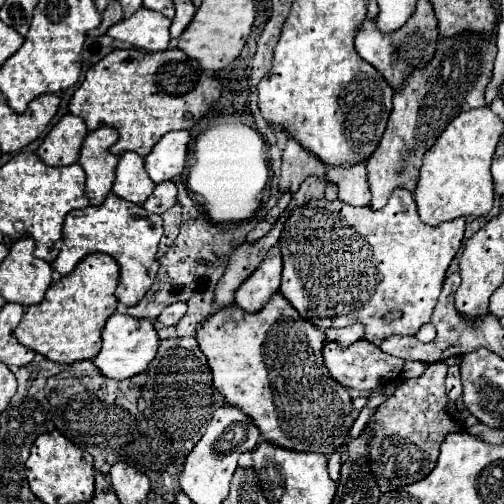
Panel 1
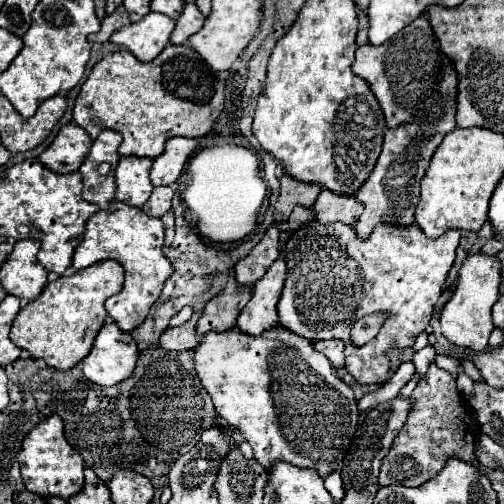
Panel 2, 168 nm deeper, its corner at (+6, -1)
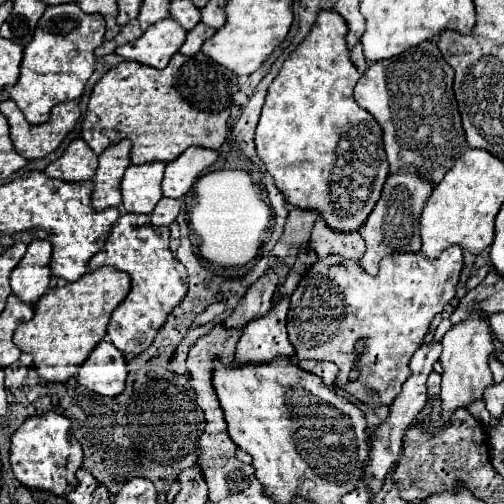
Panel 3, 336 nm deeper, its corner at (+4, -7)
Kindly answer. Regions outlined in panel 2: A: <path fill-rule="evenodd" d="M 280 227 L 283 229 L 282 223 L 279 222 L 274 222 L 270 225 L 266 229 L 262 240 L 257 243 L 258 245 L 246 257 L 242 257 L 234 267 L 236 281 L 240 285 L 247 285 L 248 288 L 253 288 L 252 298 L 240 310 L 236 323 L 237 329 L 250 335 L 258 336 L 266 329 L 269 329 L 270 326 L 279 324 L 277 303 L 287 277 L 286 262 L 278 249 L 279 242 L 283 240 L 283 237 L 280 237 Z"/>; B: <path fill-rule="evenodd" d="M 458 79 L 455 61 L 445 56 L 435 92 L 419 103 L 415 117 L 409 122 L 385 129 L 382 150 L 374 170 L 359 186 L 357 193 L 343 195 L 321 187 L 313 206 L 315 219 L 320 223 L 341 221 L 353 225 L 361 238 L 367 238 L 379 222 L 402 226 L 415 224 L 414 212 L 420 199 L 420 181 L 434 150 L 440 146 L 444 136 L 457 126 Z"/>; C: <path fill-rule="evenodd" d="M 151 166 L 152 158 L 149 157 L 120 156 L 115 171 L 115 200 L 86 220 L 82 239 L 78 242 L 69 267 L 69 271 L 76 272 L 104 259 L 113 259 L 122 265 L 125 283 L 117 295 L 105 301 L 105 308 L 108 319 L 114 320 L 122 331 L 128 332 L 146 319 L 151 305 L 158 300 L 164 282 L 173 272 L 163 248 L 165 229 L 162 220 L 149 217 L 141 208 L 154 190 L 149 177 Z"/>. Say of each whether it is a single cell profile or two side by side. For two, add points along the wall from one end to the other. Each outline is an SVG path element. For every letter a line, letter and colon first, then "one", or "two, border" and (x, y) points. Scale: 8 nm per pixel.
A: two, border (281, 256), (263, 273), (253, 287)
B: two, border (355, 194), (356, 198), (363, 205), (363, 210), (354, 225)
C: two, border (115, 200), (128, 204), (140, 208)

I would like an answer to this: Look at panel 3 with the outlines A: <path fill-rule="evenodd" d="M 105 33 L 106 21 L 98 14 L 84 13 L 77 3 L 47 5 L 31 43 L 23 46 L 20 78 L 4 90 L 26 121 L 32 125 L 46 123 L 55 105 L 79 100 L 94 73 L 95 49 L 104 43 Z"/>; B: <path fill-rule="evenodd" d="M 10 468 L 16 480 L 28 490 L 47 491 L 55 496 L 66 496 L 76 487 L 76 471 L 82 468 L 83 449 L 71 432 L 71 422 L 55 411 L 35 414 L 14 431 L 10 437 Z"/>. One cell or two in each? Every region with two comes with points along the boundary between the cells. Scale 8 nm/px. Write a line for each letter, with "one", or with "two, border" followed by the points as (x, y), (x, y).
A: one
B: one

